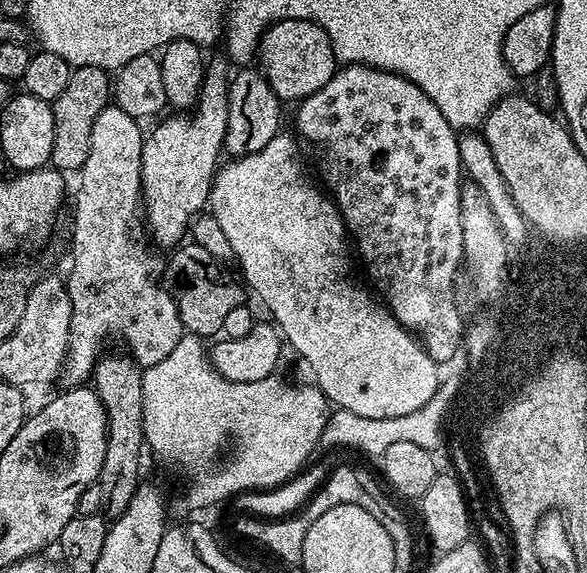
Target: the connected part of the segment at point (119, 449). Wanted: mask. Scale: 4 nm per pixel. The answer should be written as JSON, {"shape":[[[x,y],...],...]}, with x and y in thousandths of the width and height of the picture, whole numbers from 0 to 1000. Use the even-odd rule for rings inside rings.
{"shape":[[[218,621],[186,623],[167,635],[155,660],[182,724],[182,780],[175,794],[175,815],[164,845],[175,850],[172,887],[181,904],[201,902],[223,878],[235,846],[242,845],[240,784],[244,785],[244,668],[242,639]]]}

